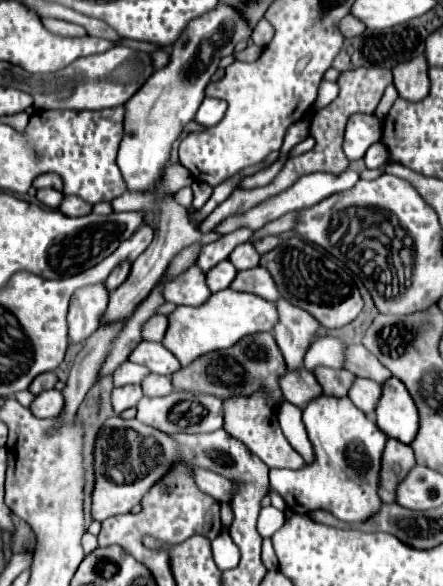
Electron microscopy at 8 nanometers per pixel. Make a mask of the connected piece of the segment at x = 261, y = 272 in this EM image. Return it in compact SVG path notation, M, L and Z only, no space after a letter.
M262 266L258 268L250 268L250 270L244 270L244 272L238 272L238 276L234 278L234 284L230 284L234 290L240 290L240 292L250 292L250 294L258 294L262 296L264 300L278 300L278 288L270 276L270 272Z

